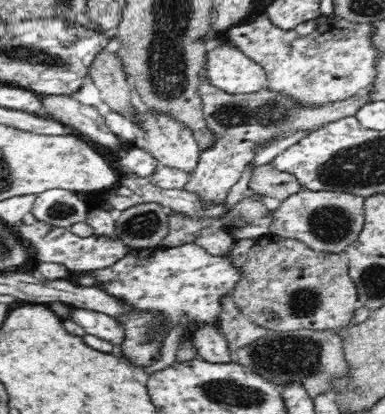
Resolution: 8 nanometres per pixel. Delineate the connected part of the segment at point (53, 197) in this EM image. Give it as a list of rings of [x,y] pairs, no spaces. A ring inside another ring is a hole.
[[[53,189],[36,196],[31,212],[40,222],[70,230],[76,222],[85,222],[91,207],[77,192]]]

